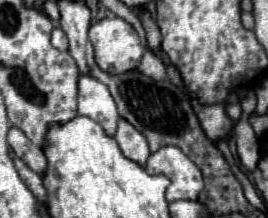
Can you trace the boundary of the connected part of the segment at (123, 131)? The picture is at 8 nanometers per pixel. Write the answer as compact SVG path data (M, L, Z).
M121 119L117 133L115 133L115 139L117 139L125 157L129 157L131 161L145 167L151 151L149 151L149 145L147 145L147 139L143 137L143 133L135 131L135 127L131 127L125 119Z

